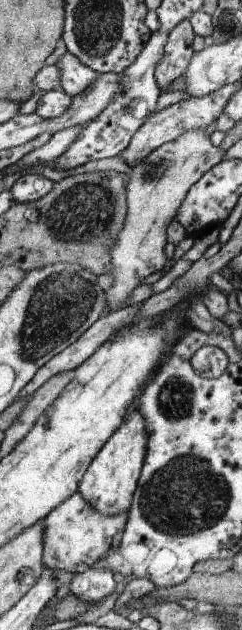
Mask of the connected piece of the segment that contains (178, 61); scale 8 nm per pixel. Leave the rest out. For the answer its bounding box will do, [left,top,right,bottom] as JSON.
[155,18,195,94]

